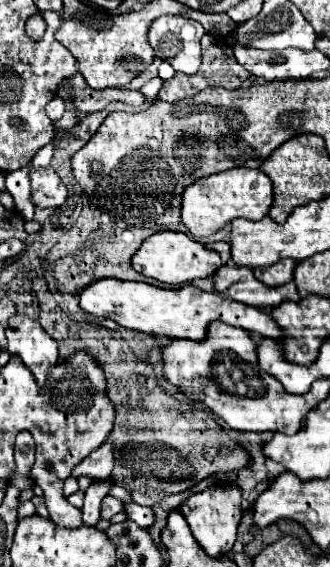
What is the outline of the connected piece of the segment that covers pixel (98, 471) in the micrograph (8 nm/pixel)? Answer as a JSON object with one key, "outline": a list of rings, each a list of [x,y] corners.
{"outline":[[[105,442],[97,450],[93,450],[85,460],[81,460],[71,476],[91,476],[91,478],[109,478],[113,470],[113,444]]]}

